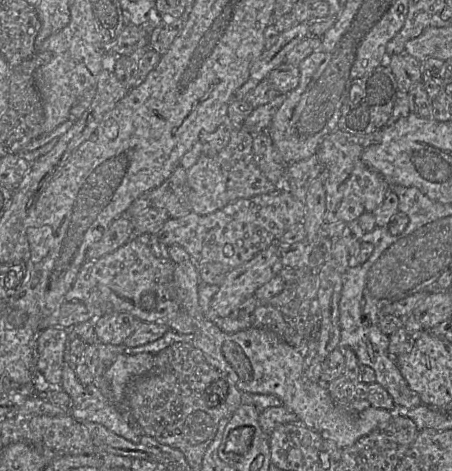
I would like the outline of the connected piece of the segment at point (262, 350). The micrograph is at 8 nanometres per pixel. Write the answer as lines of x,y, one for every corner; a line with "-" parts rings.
190,259
175,265
174,287
178,300
196,327
192,345
202,351
211,366
232,379
242,393
277,396
285,407
298,416
301,424
318,432
323,439
334,441
342,449
390,423
396,412
375,407
350,412
337,406
325,384
306,379
302,349
289,345
276,333
253,326
236,333
221,330
204,315
198,301
198,285
196,262

